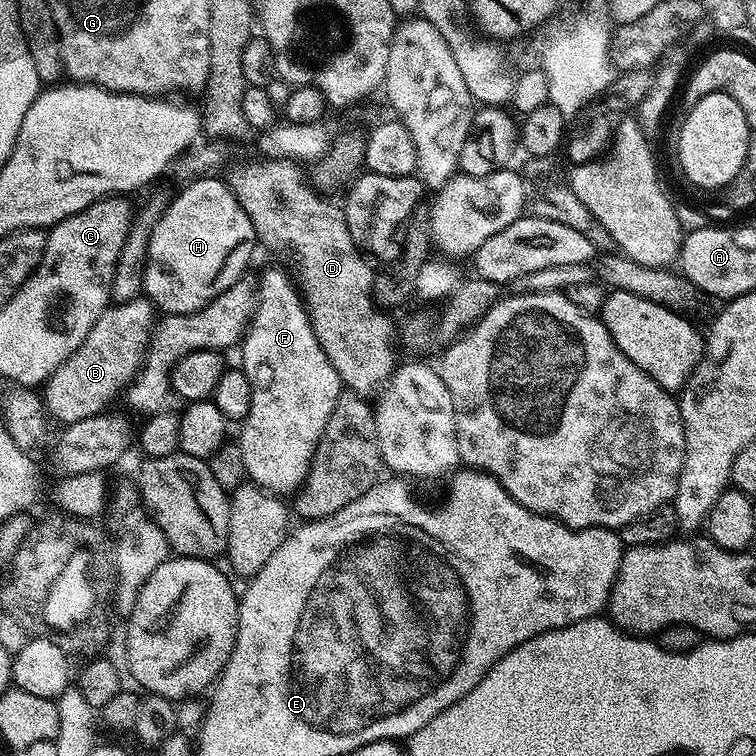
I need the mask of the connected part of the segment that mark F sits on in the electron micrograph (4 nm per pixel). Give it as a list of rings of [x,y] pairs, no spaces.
[[[279,267],[276,268],[270,269],[261,278],[260,284],[258,280],[258,299],[254,304],[254,315],[242,341],[242,370],[246,378],[250,378],[252,401],[248,417],[242,421],[241,428],[244,429],[240,432],[238,443],[242,450],[244,470],[251,483],[258,484],[273,494],[292,494],[308,476],[312,455],[326,430],[326,422],[338,402],[342,385],[340,375],[326,358],[322,346],[318,346],[318,338],[314,338],[312,324],[308,321],[308,311],[304,309],[304,302],[300,299],[296,285],[290,282],[289,277]]]

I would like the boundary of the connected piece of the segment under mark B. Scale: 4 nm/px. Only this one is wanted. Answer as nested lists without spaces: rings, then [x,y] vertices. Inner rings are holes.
[[[147,298],[116,302],[107,308],[98,318],[98,322],[94,322],[90,334],[86,334],[82,346],[78,346],[78,350],[74,350],[74,354],[70,354],[70,358],[66,358],[66,362],[62,362],[62,366],[58,366],[56,373],[43,385],[42,399],[47,415],[54,416],[61,420],[61,425],[67,426],[82,418],[99,416],[105,411],[109,407],[108,403],[119,392],[121,395],[140,375],[140,370],[144,367],[144,357],[148,355],[148,344],[152,341],[152,329],[157,320],[154,305]]]

